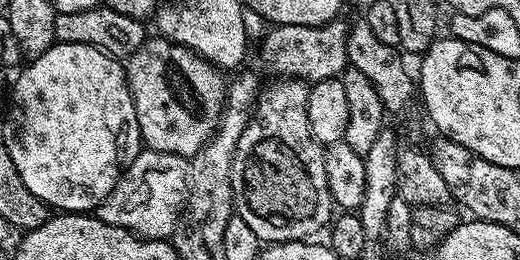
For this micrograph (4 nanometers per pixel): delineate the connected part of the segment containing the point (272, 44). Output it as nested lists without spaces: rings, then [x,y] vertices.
[[[339,17],[324,25],[274,25],[262,39],[262,48],[258,51],[258,59],[266,71],[275,71],[278,77],[301,79],[307,84],[319,83],[322,79],[336,79],[346,70],[348,64],[347,20]]]

